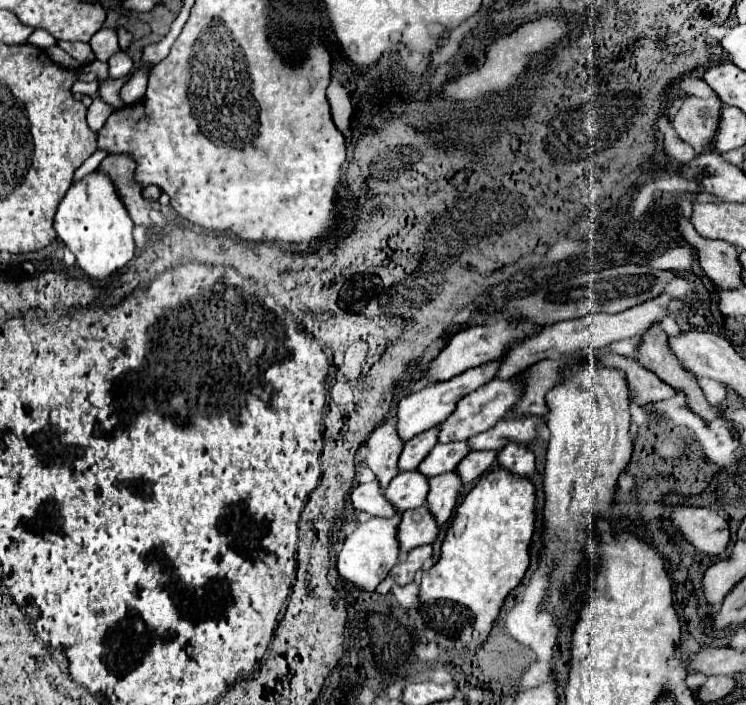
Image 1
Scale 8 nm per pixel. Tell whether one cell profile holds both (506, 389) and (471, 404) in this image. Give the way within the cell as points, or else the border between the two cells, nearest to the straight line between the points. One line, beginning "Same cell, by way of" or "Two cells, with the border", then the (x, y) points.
Same cell, by way of (492, 389)

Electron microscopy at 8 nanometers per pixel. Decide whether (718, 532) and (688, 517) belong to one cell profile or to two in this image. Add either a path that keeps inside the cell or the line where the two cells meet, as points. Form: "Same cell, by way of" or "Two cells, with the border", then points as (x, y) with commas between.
Same cell, by way of (714, 536)

